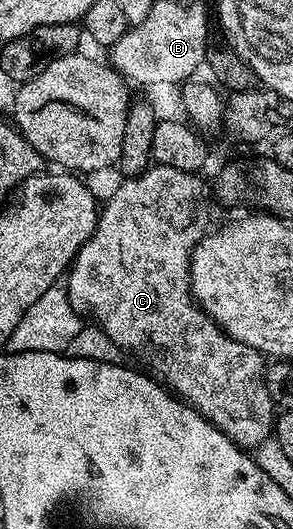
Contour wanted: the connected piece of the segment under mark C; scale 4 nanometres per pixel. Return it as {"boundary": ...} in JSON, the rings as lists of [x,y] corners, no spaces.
{"boundary":[[[157,164],[137,177],[124,177],[112,198],[105,205],[103,202],[90,239],[77,251],[66,275],[66,288],[81,318],[93,317],[118,348],[137,353],[185,405],[202,414],[235,445],[254,451],[274,433],[274,402],[264,378],[266,358],[254,347],[246,347],[246,343],[223,333],[192,296],[192,248],[206,233],[204,185],[200,179],[195,173]]]}

